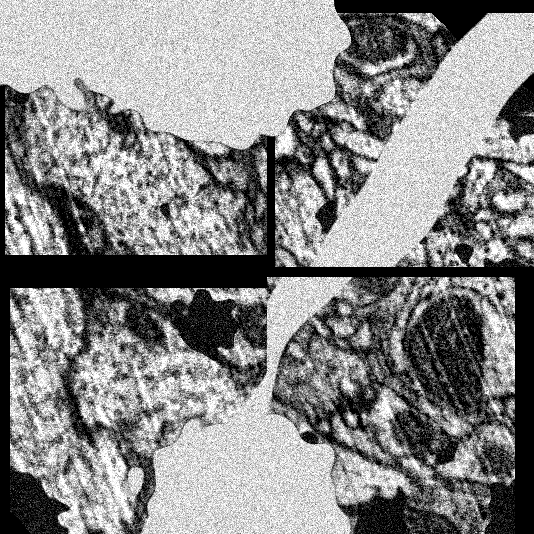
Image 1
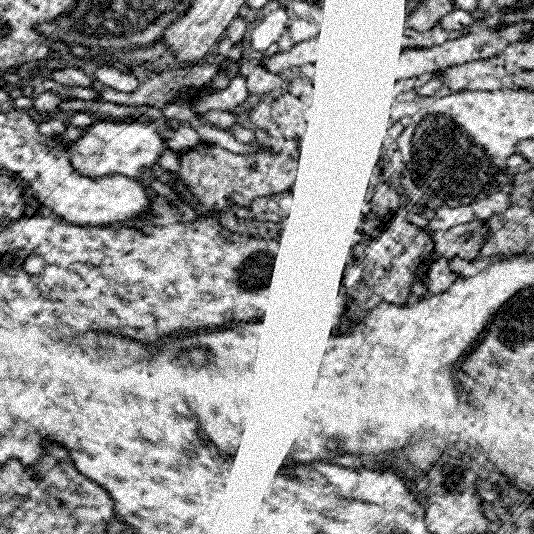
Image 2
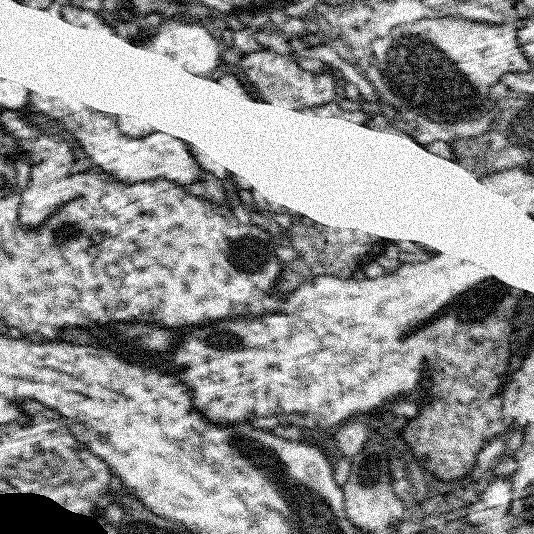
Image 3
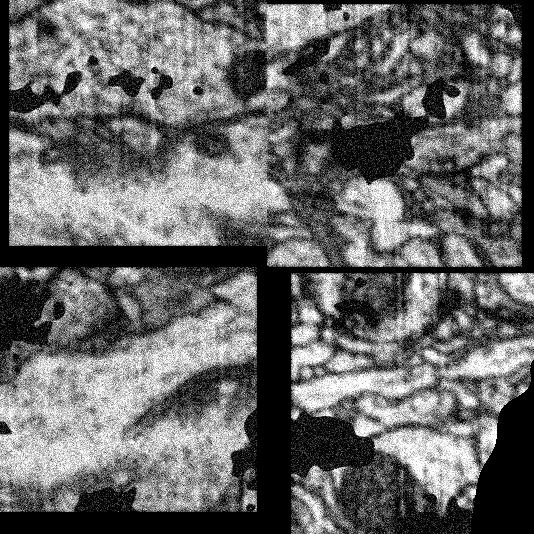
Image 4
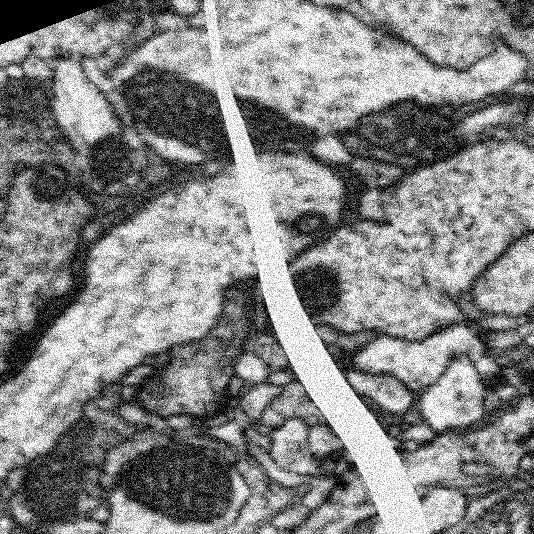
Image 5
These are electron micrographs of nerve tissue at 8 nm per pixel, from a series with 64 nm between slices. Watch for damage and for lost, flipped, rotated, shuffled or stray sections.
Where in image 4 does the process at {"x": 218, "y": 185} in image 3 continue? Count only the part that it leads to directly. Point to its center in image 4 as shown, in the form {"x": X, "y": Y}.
{"x": 225, "y": 12}

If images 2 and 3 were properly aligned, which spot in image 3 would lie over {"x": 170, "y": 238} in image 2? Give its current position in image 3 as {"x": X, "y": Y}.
{"x": 174, "y": 204}

